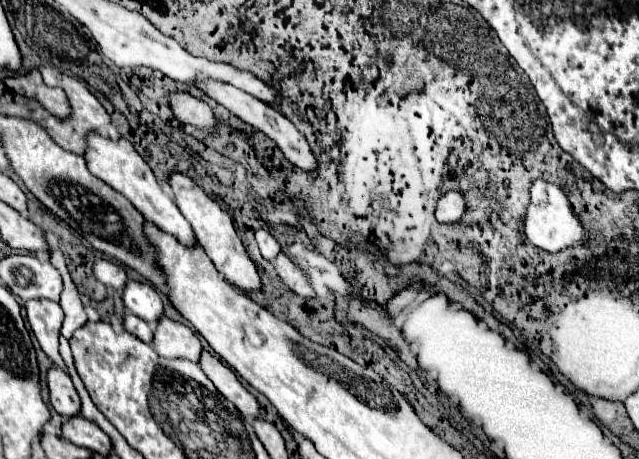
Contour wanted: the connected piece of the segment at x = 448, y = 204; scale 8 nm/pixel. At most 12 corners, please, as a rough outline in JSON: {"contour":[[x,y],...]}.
{"contour":[[459,191],[439,199],[439,223],[457,223],[467,213],[467,201]]}

